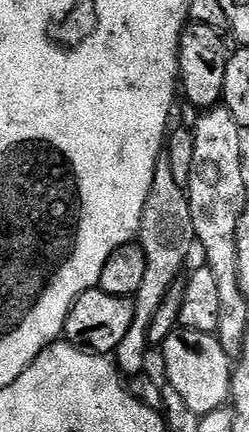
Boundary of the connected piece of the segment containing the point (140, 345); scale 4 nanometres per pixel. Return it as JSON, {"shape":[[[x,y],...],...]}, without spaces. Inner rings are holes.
{"shape":[[[162,153],[159,157],[159,161],[157,162],[157,168],[155,169],[155,177],[153,178],[153,184],[151,185],[151,193],[147,197],[147,201],[145,202],[145,208],[143,209],[143,217],[141,218],[141,229],[139,232],[139,246],[143,249],[145,256],[147,257],[147,274],[143,277],[143,285],[139,285],[139,289],[137,290],[136,296],[133,299],[133,308],[135,309],[135,317],[133,318],[133,324],[131,325],[131,329],[127,333],[127,337],[123,337],[123,341],[120,345],[117,346],[115,352],[115,363],[118,368],[126,376],[132,377],[134,375],[138,375],[141,372],[146,370],[145,366],[145,358],[149,355],[149,350],[151,350],[151,344],[149,342],[149,327],[152,325],[153,318],[155,317],[155,313],[159,313],[159,305],[163,305],[163,301],[168,297],[170,289],[172,287],[178,286],[179,280],[177,278],[181,275],[181,270],[185,267],[185,262],[189,259],[189,254],[192,253],[193,247],[195,251],[195,244],[197,243],[197,234],[195,233],[195,221],[191,221],[191,209],[189,208],[189,196],[187,194],[186,188],[181,187],[179,185],[179,181],[175,181],[175,177],[171,174],[171,157],[168,153]]]}

